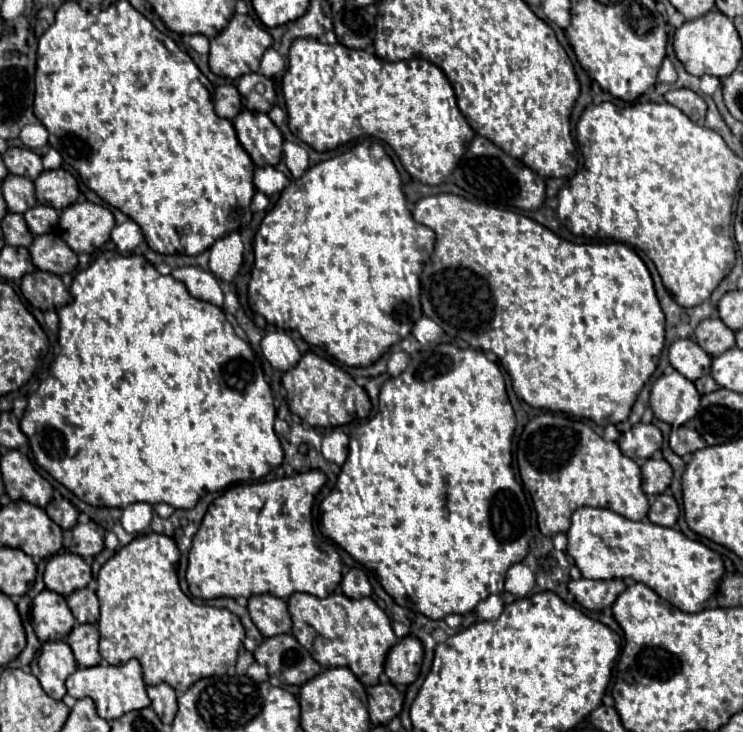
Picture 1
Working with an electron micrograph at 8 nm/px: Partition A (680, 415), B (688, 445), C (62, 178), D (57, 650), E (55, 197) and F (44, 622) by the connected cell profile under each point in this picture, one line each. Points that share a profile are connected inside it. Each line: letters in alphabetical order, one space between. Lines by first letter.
A
B
C E
D
F

